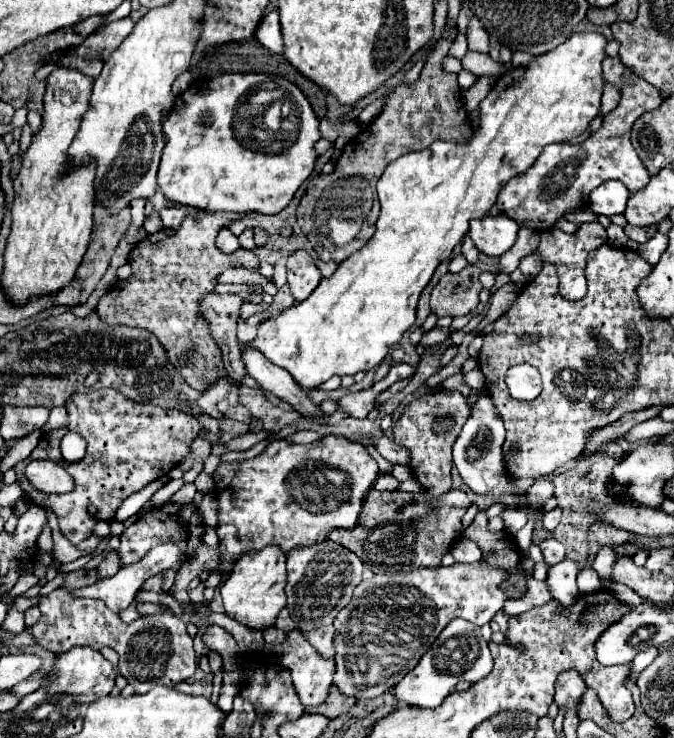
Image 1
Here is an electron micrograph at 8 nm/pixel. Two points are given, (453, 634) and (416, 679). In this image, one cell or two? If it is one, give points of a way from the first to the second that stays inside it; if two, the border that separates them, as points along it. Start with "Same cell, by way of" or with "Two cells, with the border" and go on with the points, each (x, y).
Same cell, by way of (444, 636), (427, 660), (420, 681)

